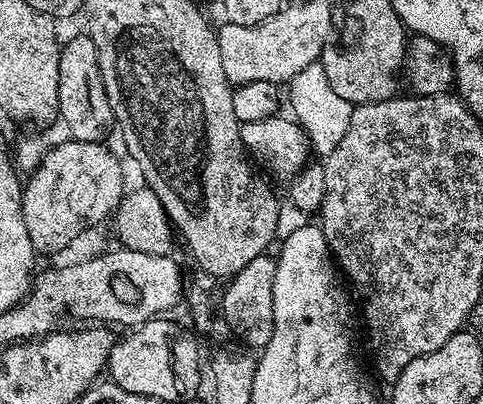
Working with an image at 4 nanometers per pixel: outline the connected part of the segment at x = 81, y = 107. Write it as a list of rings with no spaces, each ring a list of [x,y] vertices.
[[[87,34],[73,36],[61,46],[59,58],[59,98],[57,110],[60,123],[65,123],[65,128],[70,137],[83,142],[101,142],[106,138],[109,127],[114,127],[111,102],[107,98],[107,90],[103,86],[103,78],[99,70],[99,50],[95,42]]]

